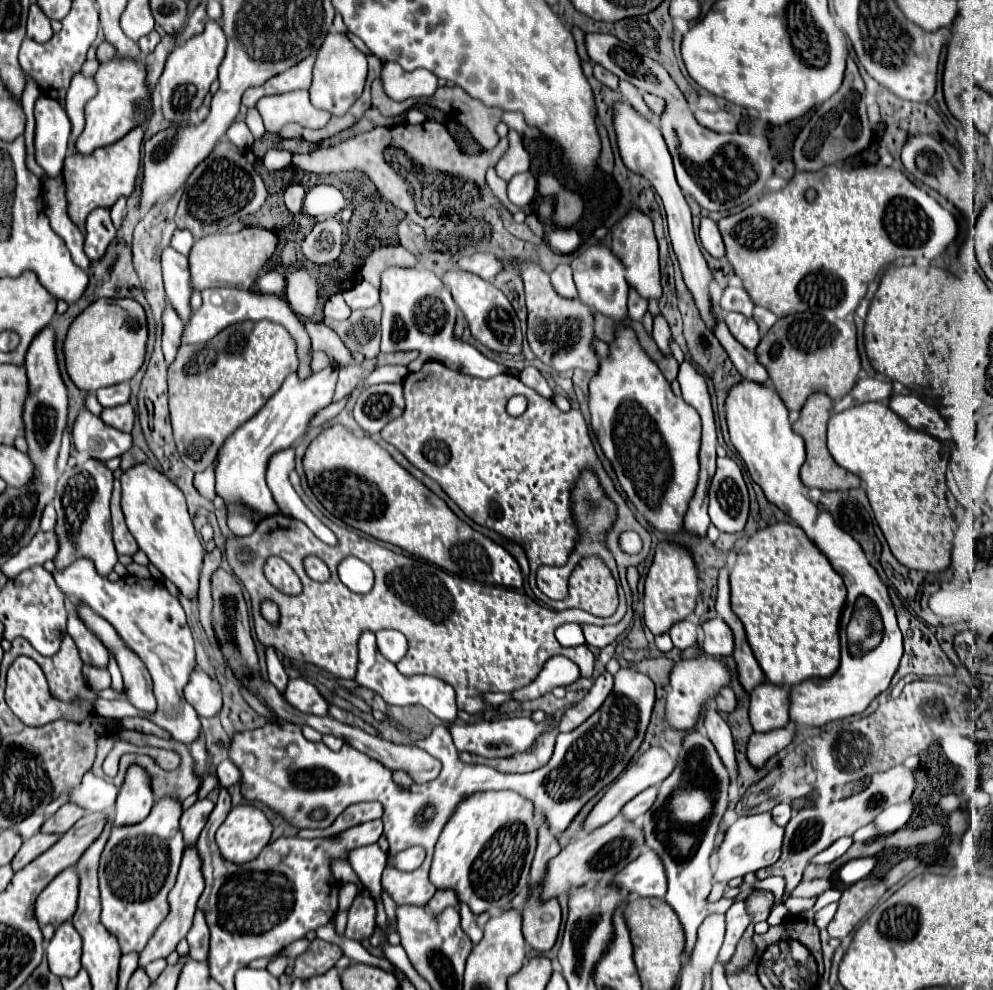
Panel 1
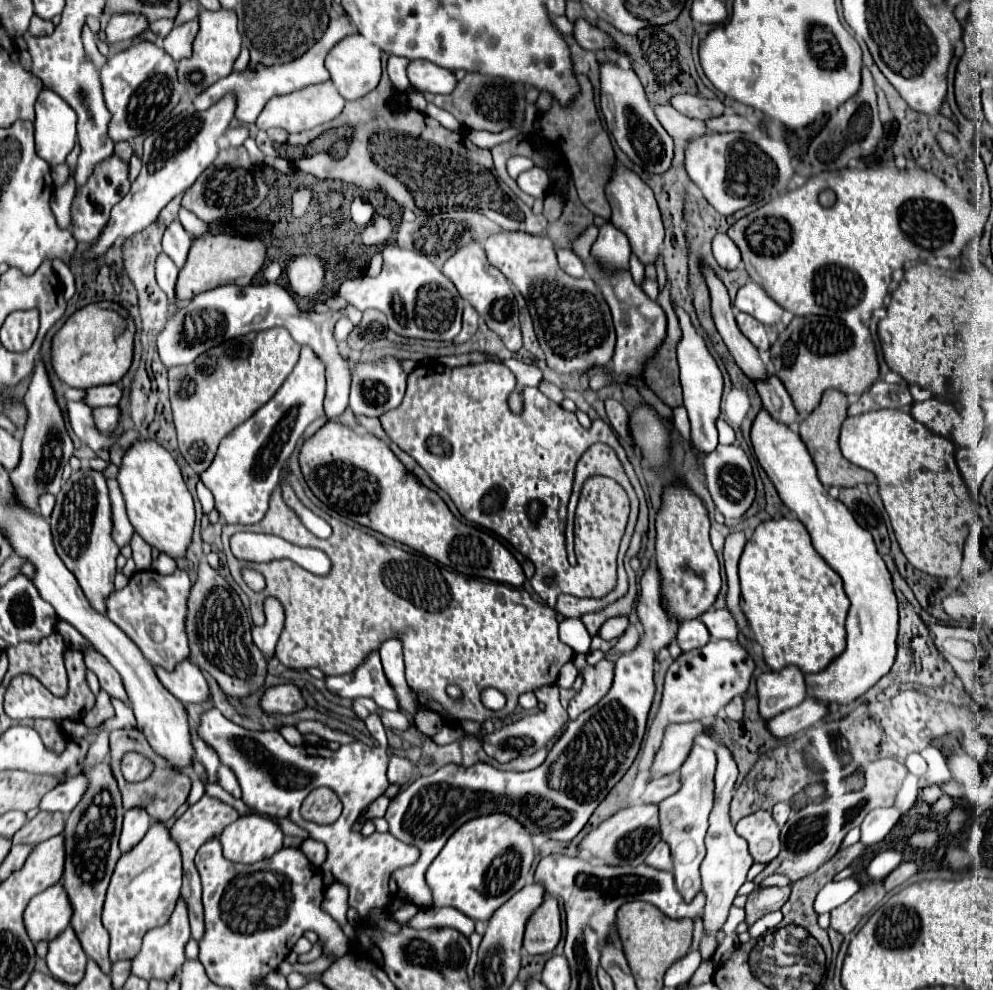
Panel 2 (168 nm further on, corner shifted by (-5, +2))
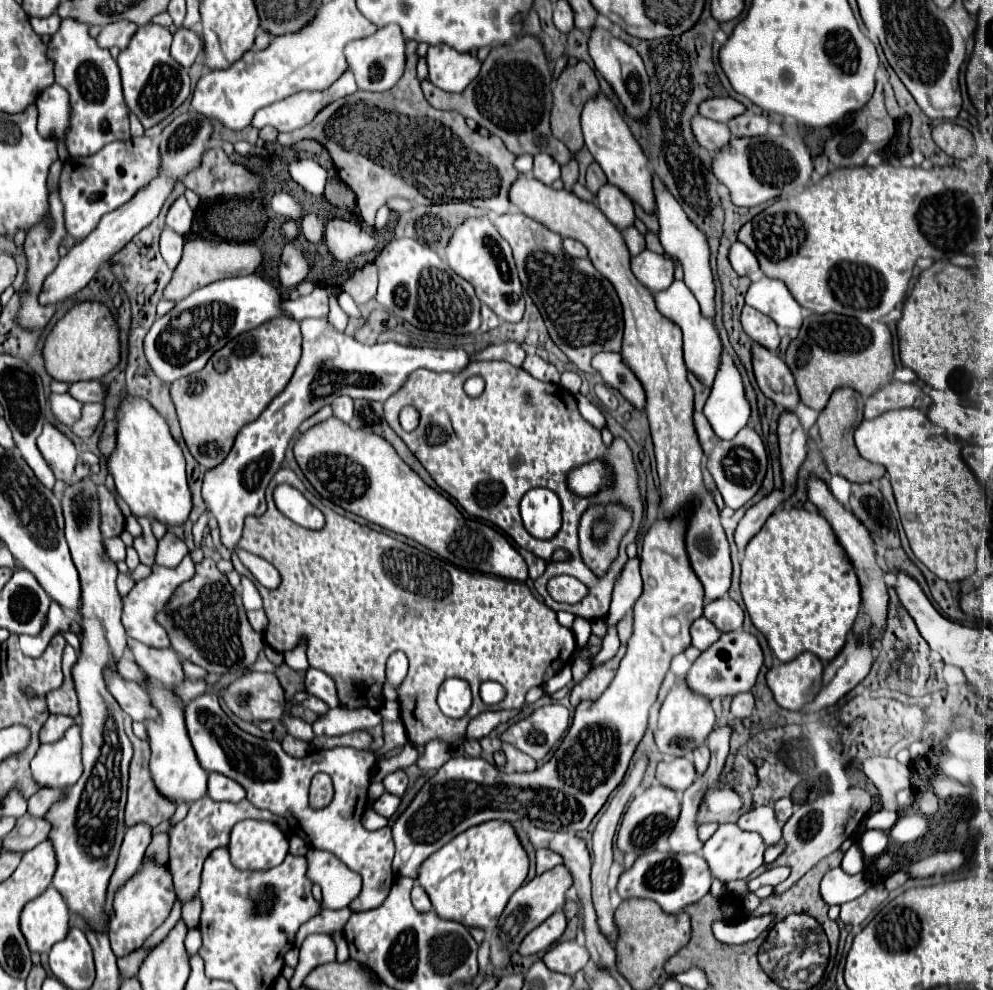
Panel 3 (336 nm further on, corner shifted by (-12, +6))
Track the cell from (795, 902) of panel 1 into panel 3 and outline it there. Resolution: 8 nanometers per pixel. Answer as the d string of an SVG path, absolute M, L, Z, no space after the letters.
M853 844L851 848L849 848L842 859L841 867L842 869L850 874L855 875L864 871L864 859L863 854L858 844Z

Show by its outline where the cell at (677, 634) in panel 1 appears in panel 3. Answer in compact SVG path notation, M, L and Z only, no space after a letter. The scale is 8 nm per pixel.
M701 616L691 626L691 640L693 640L693 646L699 650L707 650L711 644L715 644L719 640L719 636L721 636L721 632L717 630L717 626L711 624L711 620L707 620L705 616Z

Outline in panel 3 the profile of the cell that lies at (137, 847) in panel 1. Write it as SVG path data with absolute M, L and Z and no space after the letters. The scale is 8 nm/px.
M147 862L113 900L113 916L109 922L109 940L115 956L127 956L143 946L143 942L165 922L175 902L175 888L171 874L165 866Z

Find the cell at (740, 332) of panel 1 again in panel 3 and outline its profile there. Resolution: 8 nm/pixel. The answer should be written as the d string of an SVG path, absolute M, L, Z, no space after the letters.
M745 306L743 312L741 312L741 326L743 326L745 334L753 342L761 344L763 348L767 348L767 350L773 352L779 346L781 336L779 336L777 324L769 316L761 314L759 310L755 310L751 306Z

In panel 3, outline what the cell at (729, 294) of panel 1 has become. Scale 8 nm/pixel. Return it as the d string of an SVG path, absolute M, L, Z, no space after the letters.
M763 276L761 280L753 282L745 302L755 310L767 314L775 320L779 328L801 328L803 324L803 308L791 296L789 288L781 280L773 280Z

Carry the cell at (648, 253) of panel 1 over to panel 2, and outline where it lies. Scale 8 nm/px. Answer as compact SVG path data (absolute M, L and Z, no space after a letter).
M618 166L610 184L606 186L606 196L610 200L612 206L612 218L610 222L620 228L622 232L626 232L632 252L638 256L638 260L648 266L648 264L656 264L662 244L664 244L664 226L662 226L662 218L660 218L660 210L658 204L654 200L652 190L640 180L638 174L626 170L624 166Z

